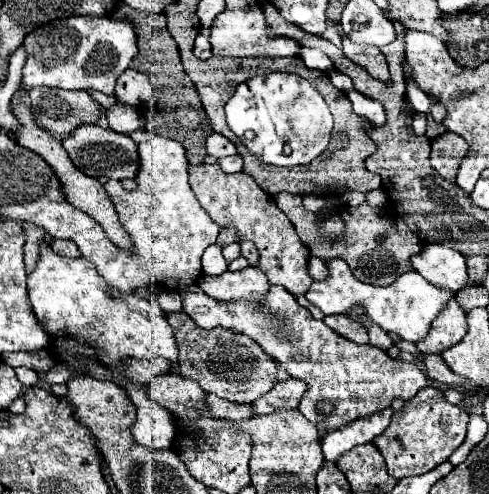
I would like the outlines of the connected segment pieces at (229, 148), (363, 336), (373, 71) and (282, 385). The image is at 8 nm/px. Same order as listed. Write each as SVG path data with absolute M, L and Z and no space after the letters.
M210 134L206 138L206 152L214 158L222 158L222 156L230 156L230 154L236 154L236 146L222 134Z
M343 314L324 316L324 322L338 334L342 334L344 338L350 338L358 344L368 344L368 332L362 324L358 324L356 320L348 318Z
M344 38L342 50L350 60L354 60L358 66L362 66L370 76L378 78L384 84L390 84L388 64L386 64L386 58L382 56L382 52L378 48L360 48L352 42L348 42L348 38Z
M290 378L286 382L278 382L270 392L266 392L256 402L252 402L254 416L272 414L274 410L280 408L298 408L298 402L304 392L306 392L306 384L302 380Z

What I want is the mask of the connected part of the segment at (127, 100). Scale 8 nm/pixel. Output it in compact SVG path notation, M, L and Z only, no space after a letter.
M126 70L116 82L118 104L138 106L152 98L152 84L146 74L136 70Z

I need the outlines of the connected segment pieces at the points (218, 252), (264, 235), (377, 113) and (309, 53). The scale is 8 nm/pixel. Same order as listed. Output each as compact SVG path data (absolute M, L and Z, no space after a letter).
M212 244L204 250L202 266L204 266L204 274L208 276L222 276L228 270L228 262L224 260L222 248L218 244Z
M198 164L188 166L190 174L190 186L200 202L200 206L210 214L210 218L220 228L234 228L238 242L250 240L256 244L260 262L258 268L266 274L270 284L284 286L292 296L306 294L306 290L312 284L312 278L308 276L308 248L298 238L294 226L290 220L282 214L282 210L274 204L274 198L266 194L248 174L226 174L220 170L218 164Z
M354 90L352 94L348 94L350 102L352 102L352 108L356 114L368 118L374 126L382 126L386 124L386 112L382 108L382 104L374 98L368 98L368 96L362 96L362 92Z
M302 48L300 50L300 58L304 60L304 64L308 68L316 68L316 70L322 70L326 74L334 72L334 64L328 60L328 56L320 50L314 50L314 48Z

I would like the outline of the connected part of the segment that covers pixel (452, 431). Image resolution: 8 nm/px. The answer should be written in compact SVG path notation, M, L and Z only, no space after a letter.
M426 386L412 400L404 402L400 412L394 412L390 426L372 440L386 460L388 472L394 478L418 476L448 460L448 456L464 442L468 412L446 402L438 388Z

